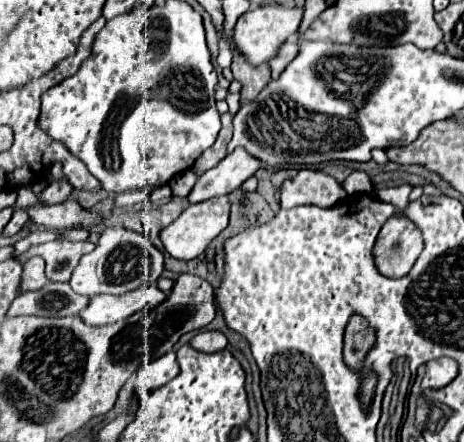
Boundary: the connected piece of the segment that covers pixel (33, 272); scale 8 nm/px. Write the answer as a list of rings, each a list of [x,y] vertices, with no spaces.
[[[33,256],[27,262],[23,262],[23,274],[21,274],[21,292],[39,290],[47,284],[47,278],[43,278],[43,258]]]

